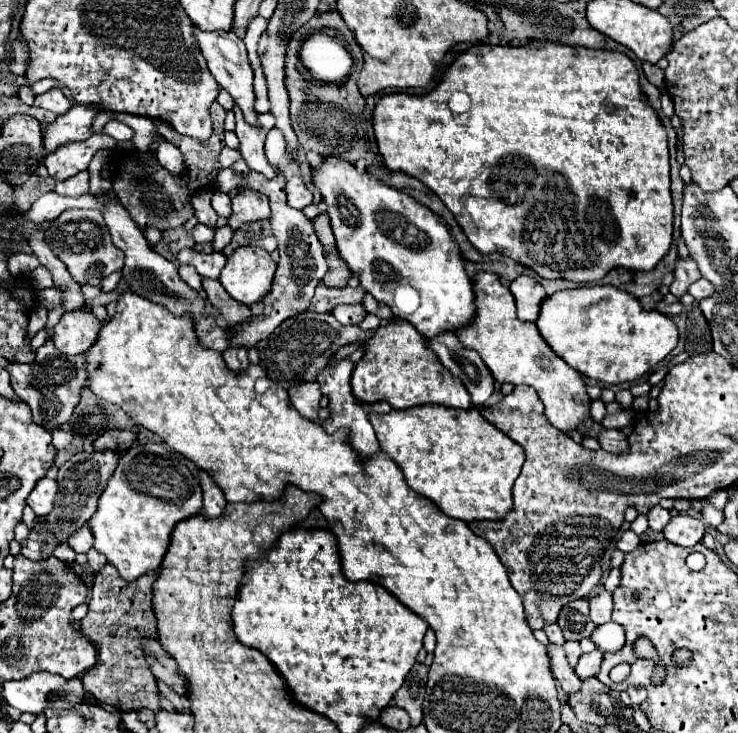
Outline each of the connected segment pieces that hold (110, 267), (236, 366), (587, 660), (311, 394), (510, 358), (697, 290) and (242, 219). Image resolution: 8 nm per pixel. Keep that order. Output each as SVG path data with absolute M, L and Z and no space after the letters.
M65 210L45 230L45 242L79 284L101 284L103 278L123 268L125 256L113 246L99 210Z
M227 348L223 352L223 360L231 372L243 372L249 366L247 348Z
M593 650L589 654L583 654L575 666L575 672L581 680L587 680L587 678L593 678L597 676L599 668L601 668L601 660L603 660L603 654L599 650Z
M307 382L301 386L293 386L289 390L293 406L301 412L303 418L311 422L319 422L319 400L321 400L321 388L317 382Z
M479 272L473 280L475 296L477 296L477 312L475 320L457 332L461 344L471 350L477 350L493 378L501 384L527 384L533 386L545 406L547 420L559 428L561 432L577 430L583 418L591 412L591 398L587 394L587 386L583 376L567 366L549 346L543 342L537 326L533 322L521 322L515 314L513 294L505 284L501 284L499 276L493 272Z
M699 278L695 284L691 284L691 286L689 286L689 294L691 294L695 300L707 298L707 296L711 296L713 292L715 292L713 284L711 284L709 280L705 280L705 278Z
M239 188L239 194L231 200L231 204L233 204L233 214L229 218L231 230L237 230L239 224L245 224L245 222L269 220L271 216L269 200L261 192Z

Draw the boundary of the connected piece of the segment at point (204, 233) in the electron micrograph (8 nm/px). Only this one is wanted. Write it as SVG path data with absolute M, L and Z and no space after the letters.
M197 224L197 226L193 228L193 238L195 238L195 242L199 242L199 244L213 242L213 236L215 236L215 228L211 228L211 226Z

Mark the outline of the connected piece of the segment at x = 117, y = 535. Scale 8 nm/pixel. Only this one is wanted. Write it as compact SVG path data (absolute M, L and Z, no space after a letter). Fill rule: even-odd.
M135 442L121 456L107 488L99 496L99 508L89 520L89 528L95 536L95 550L105 554L123 580L133 582L157 570L175 524L201 512L201 486L193 470L195 466L189 458L157 442Z

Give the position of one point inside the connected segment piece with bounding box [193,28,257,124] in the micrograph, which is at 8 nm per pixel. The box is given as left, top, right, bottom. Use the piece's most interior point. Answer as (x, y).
(225, 53)

